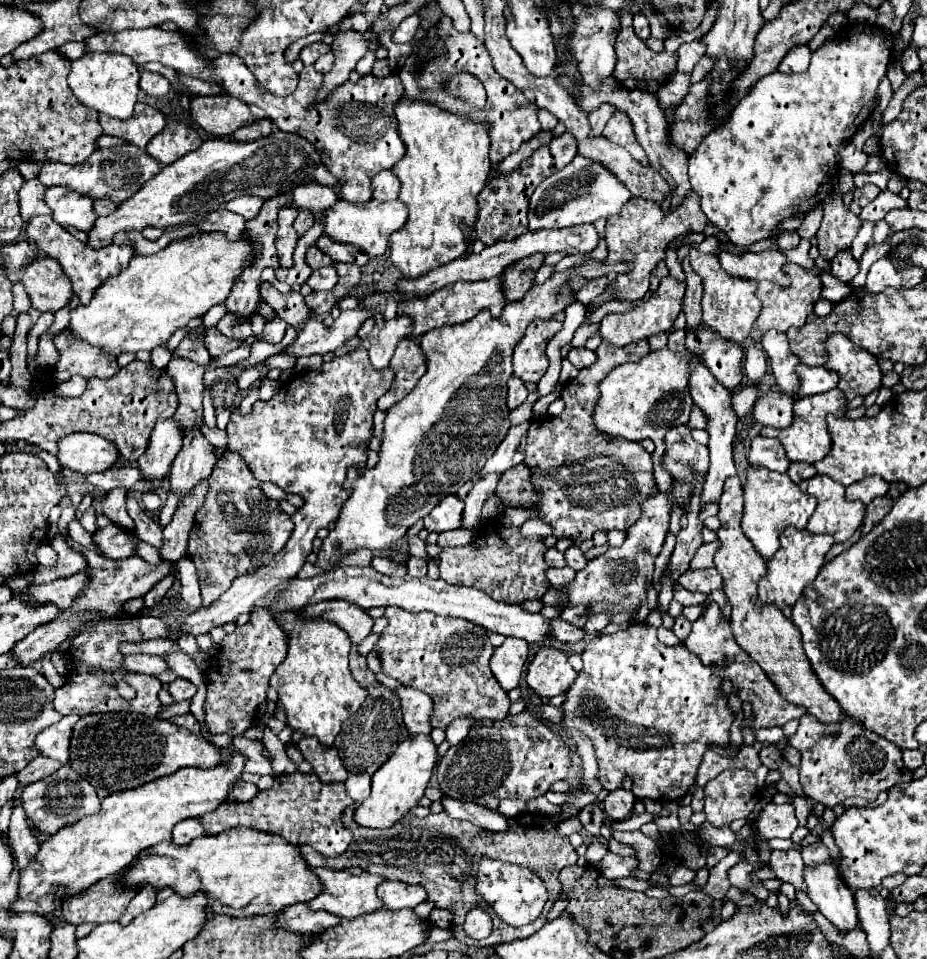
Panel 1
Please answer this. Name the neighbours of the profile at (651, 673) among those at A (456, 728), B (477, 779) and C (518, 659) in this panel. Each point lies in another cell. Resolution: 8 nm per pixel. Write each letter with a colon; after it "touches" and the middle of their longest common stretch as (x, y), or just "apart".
A: apart
B: touches (561, 734)
C: apart

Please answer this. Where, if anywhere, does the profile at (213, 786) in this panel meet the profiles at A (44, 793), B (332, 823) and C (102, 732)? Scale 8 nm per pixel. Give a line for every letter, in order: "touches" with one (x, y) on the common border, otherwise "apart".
A: touches (75, 822)
B: touches (214, 809)
C: touches (168, 775)

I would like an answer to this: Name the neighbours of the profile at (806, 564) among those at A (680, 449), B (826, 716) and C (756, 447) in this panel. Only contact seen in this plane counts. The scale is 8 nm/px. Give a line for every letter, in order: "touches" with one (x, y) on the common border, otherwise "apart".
A: apart
B: touches (758, 591)
C: apart

